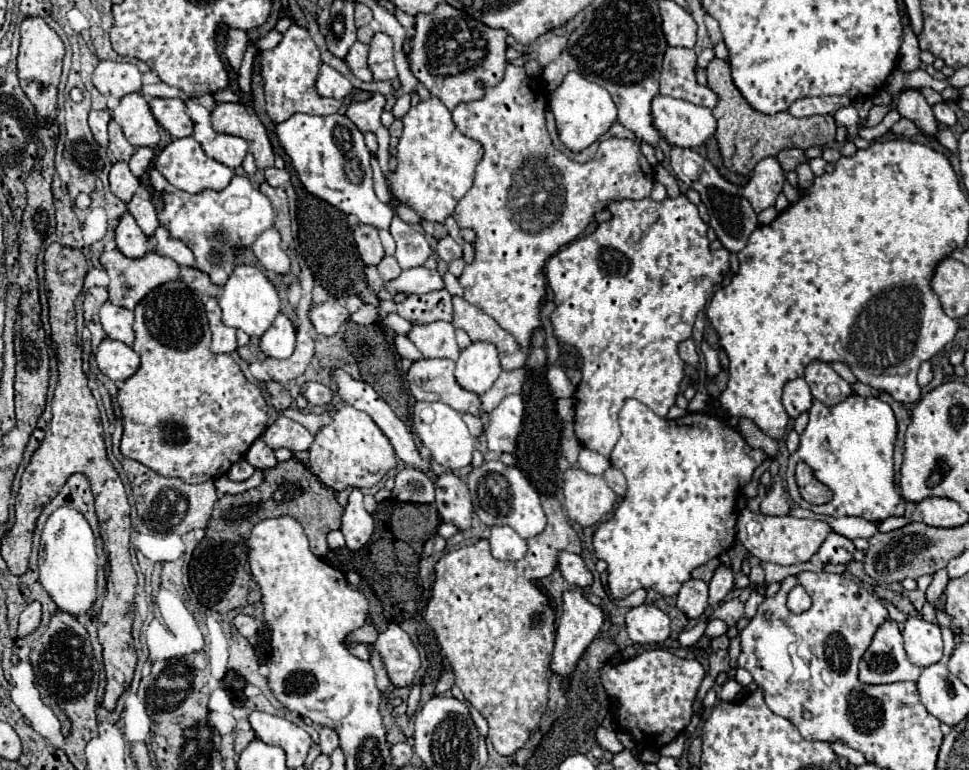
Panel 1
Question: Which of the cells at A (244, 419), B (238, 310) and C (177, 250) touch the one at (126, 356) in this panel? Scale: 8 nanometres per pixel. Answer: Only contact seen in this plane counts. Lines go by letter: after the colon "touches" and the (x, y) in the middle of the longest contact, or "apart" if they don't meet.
A: touches (139, 364)
B: apart
C: apart

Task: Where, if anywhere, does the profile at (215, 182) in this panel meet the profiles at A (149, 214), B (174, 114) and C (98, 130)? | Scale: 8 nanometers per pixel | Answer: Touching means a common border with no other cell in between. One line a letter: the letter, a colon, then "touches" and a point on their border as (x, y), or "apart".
A: apart
B: touches (181, 137)
C: apart

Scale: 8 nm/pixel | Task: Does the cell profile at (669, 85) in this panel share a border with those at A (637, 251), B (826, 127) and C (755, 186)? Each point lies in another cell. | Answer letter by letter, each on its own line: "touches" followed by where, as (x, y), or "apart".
A: apart
B: touches (715, 93)
C: apart

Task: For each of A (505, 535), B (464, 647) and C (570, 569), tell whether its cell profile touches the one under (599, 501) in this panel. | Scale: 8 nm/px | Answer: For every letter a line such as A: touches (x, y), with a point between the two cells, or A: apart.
A: apart
B: touches (567, 516)
C: apart

